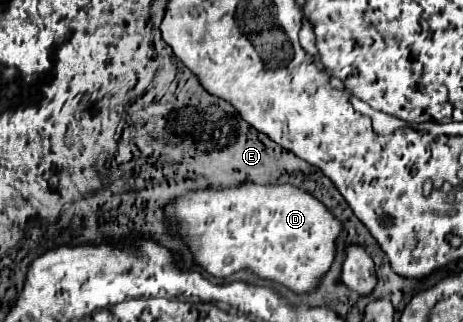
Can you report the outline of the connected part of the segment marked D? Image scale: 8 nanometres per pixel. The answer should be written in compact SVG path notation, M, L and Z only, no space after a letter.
M245 184L231 190L197 190L179 200L165 212L169 218L177 218L181 234L189 236L197 264L217 278L227 278L237 270L249 268L261 278L279 282L293 292L311 292L335 258L335 238L341 232L341 222L319 200L295 186Z

